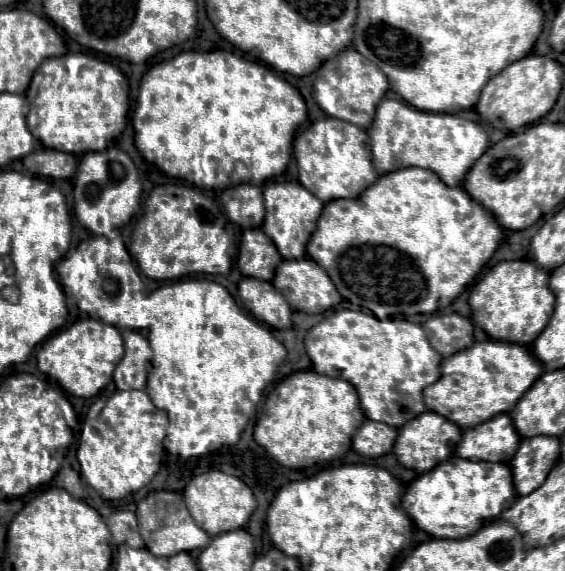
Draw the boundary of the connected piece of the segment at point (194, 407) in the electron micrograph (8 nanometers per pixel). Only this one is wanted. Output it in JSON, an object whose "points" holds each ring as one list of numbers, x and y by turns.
{"points":[[183,278,147,293,141,279,141,292,141,308,153,318,149,328,141,328,148,330,148,341,153,350,147,374,147,394,157,408,169,414,169,434,163,440,165,450,181,458,191,458,237,444,263,396,263,390,287,356,285,346,267,326,243,312,231,294,217,282,205,278]]}

